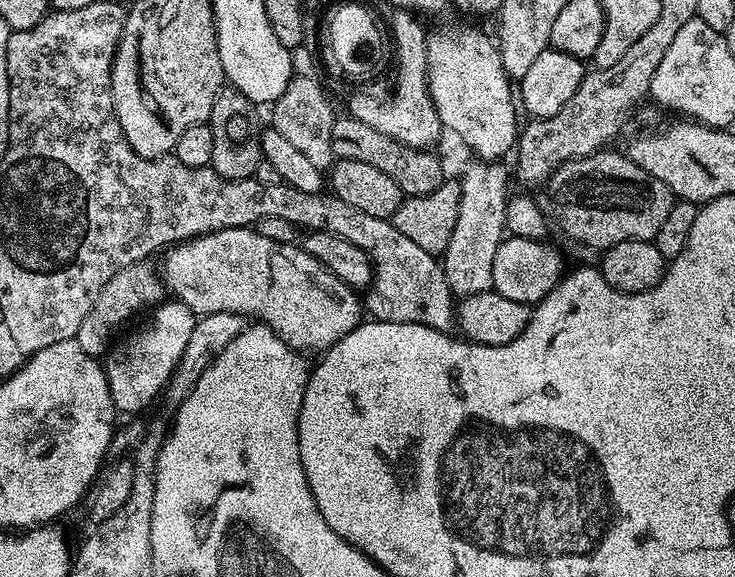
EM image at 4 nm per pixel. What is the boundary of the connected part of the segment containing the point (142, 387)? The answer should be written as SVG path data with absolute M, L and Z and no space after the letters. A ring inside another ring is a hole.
M179 302L168 303L161 303L147 317L149 320L137 332L130 333L121 344L119 342L113 343L103 357L104 373L108 379L110 394L112 395L112 401L117 413L140 412L143 408L150 407L155 402L156 396L158 400L158 397L163 393L168 380L174 374L174 370L182 358L182 350L186 350L186 342L190 342L190 334L194 331L194 326L198 319L196 313L191 312L185 304Z

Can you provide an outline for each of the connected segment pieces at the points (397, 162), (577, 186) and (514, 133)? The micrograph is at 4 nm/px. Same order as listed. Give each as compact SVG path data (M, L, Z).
M351 114L337 115L332 122L333 157L354 162L366 162L368 165L382 170L382 174L390 174L390 178L394 178L394 182L398 182L401 193L405 197L430 194L434 190L438 190L438 186L444 183L446 173L434 153L435 151L432 150L411 148L405 144L399 144L394 138L374 130L374 126L366 126L366 122L362 122Z
M601 150L562 162L548 177L546 189L556 220L568 236L588 248L603 250L627 240L655 241L674 197L666 182L658 182L623 151Z
M444 28L441 32L432 32L427 33L428 37L428 93L430 98L434 102L434 106L438 110L438 118L440 119L441 125L445 129L448 128L453 132L454 135L460 136L460 140L469 148L473 153L473 157L479 158L481 160L486 160L489 162L499 161L500 156L504 156L513 151L516 146L516 141L518 139L518 123L516 124L516 108L518 112L518 104L514 99L514 88L508 79L506 70L502 66L502 58L500 57L500 49L498 47L497 41L492 40L484 32L479 32L476 28Z

